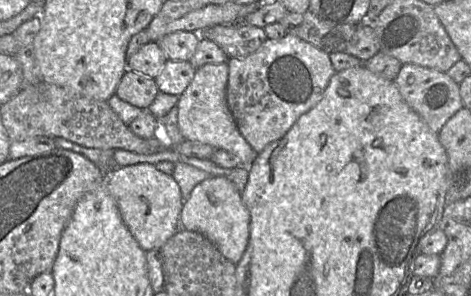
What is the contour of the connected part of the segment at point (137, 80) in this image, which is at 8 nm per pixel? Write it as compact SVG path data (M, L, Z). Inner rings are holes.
M127 69L114 94L134 107L147 109L158 92L154 79Z

